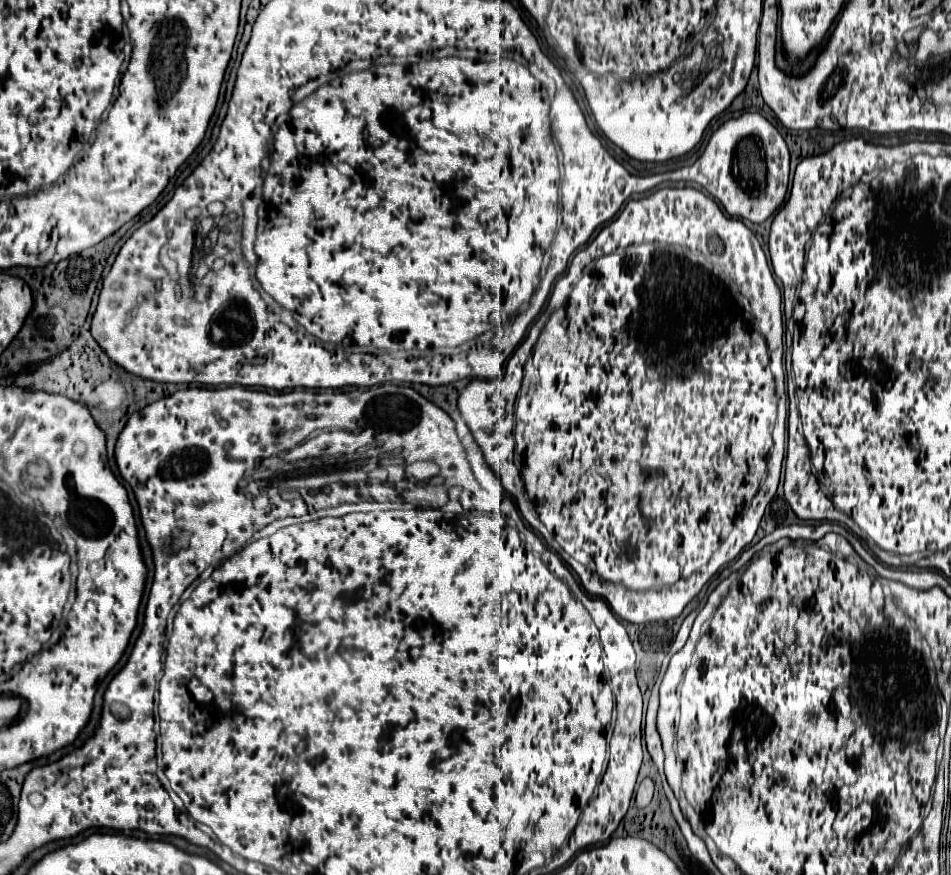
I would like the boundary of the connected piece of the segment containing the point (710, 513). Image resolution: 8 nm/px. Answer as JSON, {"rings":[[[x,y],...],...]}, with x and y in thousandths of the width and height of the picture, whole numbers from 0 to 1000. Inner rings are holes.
{"rings":[[[701,214],[701,215],[698,215],[698,216],[693,216],[693,218],[689,218],[689,221],[685,221],[685,223],[682,223],[682,225],[676,225],[676,227],[664,227],[664,230],[661,230],[661,232],[659,232],[659,234],[657,234],[657,239],[655,239],[655,241],[653,241],[653,246],[651,246],[651,248],[649,248],[649,250],[645,250],[645,253],[642,253],[642,255],[640,255],[640,257],[636,257],[636,259],[634,259],[634,262],[632,262],[632,264],[630,264],[630,269],[628,269],[628,271],[626,271],[626,273],[624,273],[624,275],[621,275],[621,278],[619,278],[619,280],[617,280],[617,282],[615,282],[615,285],[611,285],[611,287],[609,287],[609,289],[607,289],[607,291],[605,291],[605,294],[603,294],[603,298],[600,298],[600,303],[598,303],[598,307],[596,307],[596,312],[594,312],[594,314],[592,314],[592,319],[588,319],[588,321],[586,321],[586,326],[584,326],[584,330],[581,330],[581,337],[579,337],[579,342],[577,342],[577,349],[575,349],[575,353],[573,353],[573,358],[571,358],[571,360],[569,360],[569,367],[565,367],[565,369],[563,369],[563,371],[560,371],[560,374],[558,374],[558,378],[556,378],[556,381],[554,381],[554,385],[552,385],[552,387],[550,387],[550,392],[548,392],[548,394],[546,394],[546,397],[544,397],[544,401],[542,401],[542,403],[539,403],[539,406],[537,406],[537,410],[535,410],[535,415],[533,415],[533,422],[531,422],[531,426],[529,426],[529,429],[527,429],[527,431],[525,431],[525,433],[516,433],[516,435],[512,435],[512,433],[497,433],[497,435],[495,435],[495,438],[493,438],[493,440],[491,440],[491,445],[489,445],[489,447],[487,447],[487,449],[485,449],[485,451],[483,451],[483,470],[485,470],[485,477],[487,477],[487,479],[489,479],[489,483],[491,483],[491,488],[493,488],[493,490],[495,490],[495,497],[497,497],[497,502],[499,502],[499,506],[502,506],[502,509],[504,509],[504,511],[506,511],[506,515],[508,515],[508,520],[510,520],[510,527],[512,527],[512,530],[513,530],[513,531],[514,531],[514,534],[516,534],[516,536],[518,536],[518,541],[521,541],[521,543],[523,543],[523,545],[525,545],[525,543],[527,543],[527,552],[529,552],[529,559],[531,559],[531,561],[532,561],[532,562],[533,562],[533,563],[534,563],[534,565],[535,565],[535,566],[539,566],[539,569],[542,569],[542,574],[543,574],[543,577],[544,577],[544,579],[545,579],[545,581],[546,581],[546,584],[547,584],[547,587],[548,587],[548,590],[549,590],[549,592],[551,592],[551,593],[552,593],[552,594],[553,594],[553,595],[554,595],[554,597],[555,597],[555,598],[556,598],[556,600],[557,600],[557,601],[558,601],[558,602],[559,602],[559,603],[560,603],[560,605],[562,605],[562,606],[563,606],[563,607],[564,607],[564,608],[565,608],[565,607],[567,607],[567,609],[568,609],[568,610],[569,610],[569,611],[570,611],[570,613],[571,613],[571,615],[572,615],[572,617],[573,617],[573,618],[574,618],[574,621],[575,621],[575,623],[576,623],[576,625],[577,625],[577,626],[578,626],[578,627],[579,627],[579,629],[581,629],[581,630],[583,630],[583,631],[584,631],[584,632],[585,632],[585,633],[587,633],[587,635],[588,635],[588,637],[589,637],[589,638],[590,638],[590,639],[591,639],[591,640],[592,640],[592,641],[593,641],[593,642],[594,642],[594,643],[596,643],[596,645],[597,645],[597,646],[598,646],[598,648],[600,648],[600,650],[603,650],[603,653],[605,653],[605,655],[607,655],[607,657],[609,657],[609,662],[611,662],[611,669],[613,669],[613,673],[615,673],[615,675],[617,675],[617,678],[619,678],[619,680],[624,680],[624,682],[632,682],[632,685],[634,685],[634,687],[638,687],[638,691],[640,691],[640,694],[642,694],[642,698],[645,698],[645,701],[647,701],[647,703],[649,703],[649,705],[651,705],[651,707],[655,707],[655,710],[661,710],[661,712],[682,712],[682,711],[683,711],[683,712],[685,712],[685,711],[690,711],[690,710],[696,710],[696,709],[697,709],[697,710],[703,710],[703,709],[708,709],[708,707],[710,707],[710,706],[711,706],[711,705],[714,705],[714,703],[716,703],[716,698],[718,698],[718,696],[720,696],[720,691],[722,691],[722,689],[725,689],[725,687],[727,687],[727,685],[729,685],[729,682],[731,682],[731,680],[733,680],[733,678],[735,678],[735,675],[737,675],[737,671],[739,671],[739,669],[741,669],[741,666],[743,666],[743,664],[746,664],[746,662],[748,662],[748,659],[750,659],[750,657],[752,657],[752,655],[754,655],[754,653],[756,653],[756,650],[758,650],[758,648],[760,648],[760,646],[762,646],[762,643],[767,643],[767,641],[771,641],[771,639],[773,639],[773,637],[775,637],[775,634],[777,634],[777,632],[779,632],[779,630],[781,630],[781,627],[783,627],[783,625],[785,625],[785,623],[788,623],[788,621],[790,621],[790,618],[792,618],[792,614],[794,614],[794,611],[795,611],[795,609],[796,609],[796,605],[798,605],[798,600],[799,600],[799,597],[800,597],[800,594],[801,594],[801,592],[802,592],[802,590],[803,590],[803,587],[804,587],[804,584],[805,584],[805,582],[807,582],[807,579],[808,579],[808,578],[809,578],[809,577],[810,577],[810,575],[811,575],[811,574],[812,574],[812,571],[813,571],[813,570],[814,570],[814,568],[815,568],[815,566],[816,566],[816,562],[817,562],[817,558],[818,558],[818,554],[819,554],[819,551],[820,551],[820,542],[821,542],[821,535],[822,535],[822,531],[823,531],[823,526],[824,526],[824,523],[825,523],[825,510],[826,510],[826,494],[828,494],[828,471],[829,471],[829,470],[828,470],[828,464],[826,464],[826,461],[829,461],[829,454],[828,454],[828,447],[826,447],[826,438],[825,438],[825,424],[824,424],[824,421],[823,421],[823,416],[822,416],[822,411],[823,411],[823,403],[824,403],[824,393],[823,393],[823,355],[821,355],[821,330],[819,330],[819,328],[817,328],[817,323],[815,323],[815,319],[813,319],[813,312],[811,312],[811,307],[809,307],[809,303],[807,303],[807,296],[804,296],[804,289],[802,289],[802,285],[800,285],[800,280],[798,280],[798,275],[796,275],[796,271],[794,271],[794,269],[792,269],[792,266],[790,266],[790,264],[788,264],[788,262],[785,262],[785,259],[783,259],[783,257],[781,257],[781,253],[777,253],[777,250],[771,250],[771,248],[764,248],[764,246],[760,246],[760,241],[758,241],[758,239],[756,239],[756,234],[754,234],[754,232],[752,232],[752,230],[750,230],[750,227],[748,227],[748,225],[743,225],[743,223],[741,223],[741,221],[737,221],[737,218],[735,218],[735,217],[733,217],[733,216],[730,216],[730,215],[726,215],[726,214],[719,214],[719,215],[717,215],[717,216],[716,216],[716,215],[703,215],[703,214]],[[764,616],[767,616],[767,641],[750,641],[750,634],[752,634],[752,630],[756,630],[756,625],[758,625],[758,623],[760,623],[760,621],[762,621],[762,618],[764,618]]]}

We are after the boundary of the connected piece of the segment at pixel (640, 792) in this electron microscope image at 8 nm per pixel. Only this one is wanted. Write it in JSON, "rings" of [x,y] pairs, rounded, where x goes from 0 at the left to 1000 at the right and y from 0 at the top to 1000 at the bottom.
{"rings":[[[676,890],[672,902],[670,902],[670,906],[668,906],[668,920],[672,925],[676,925],[676,922],[682,920],[685,911],[687,911],[687,893],[685,890]]]}

